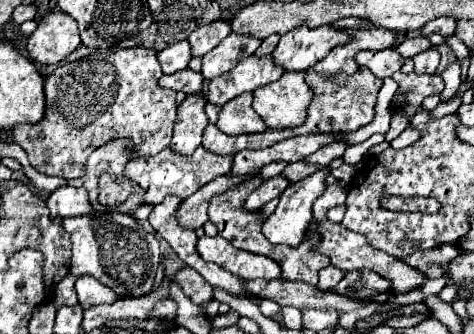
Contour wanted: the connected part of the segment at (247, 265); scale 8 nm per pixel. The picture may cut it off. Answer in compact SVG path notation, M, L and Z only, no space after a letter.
M219 235L201 237L197 243L197 251L205 261L213 261L231 273L239 273L239 277L267 279L267 281L281 277L279 263L275 263L263 255L241 251Z

